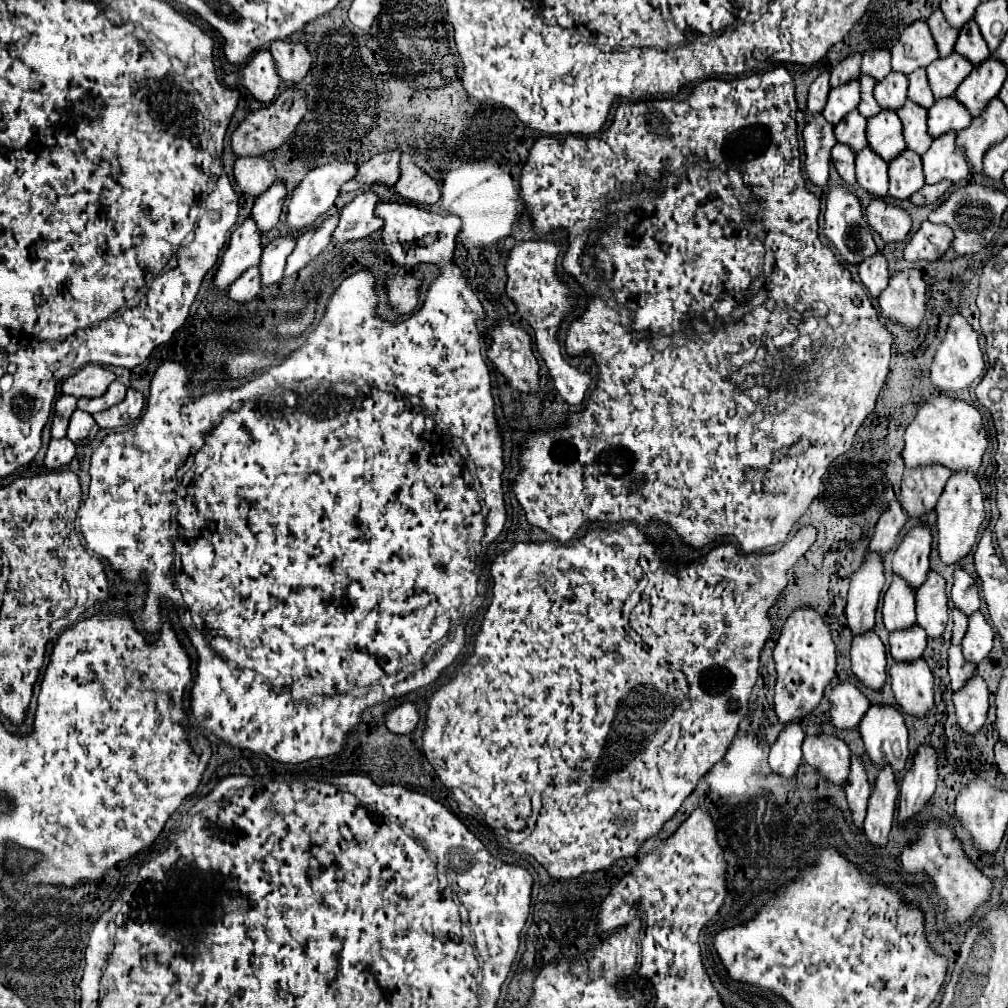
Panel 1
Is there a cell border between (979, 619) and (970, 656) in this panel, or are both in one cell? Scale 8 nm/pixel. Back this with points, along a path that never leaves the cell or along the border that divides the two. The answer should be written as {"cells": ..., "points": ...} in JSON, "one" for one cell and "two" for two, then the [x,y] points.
{"cells":"one","points":[[967,655]]}

